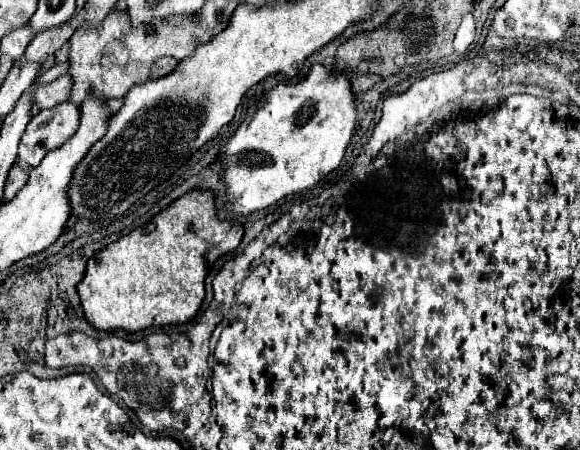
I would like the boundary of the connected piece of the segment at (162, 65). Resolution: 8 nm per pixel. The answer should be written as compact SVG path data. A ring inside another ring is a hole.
M159 58L159 60L153 64L153 70L151 70L151 74L149 74L149 80L157 80L157 78L169 74L171 70L175 70L175 66L177 66L177 62L175 62L173 58Z

